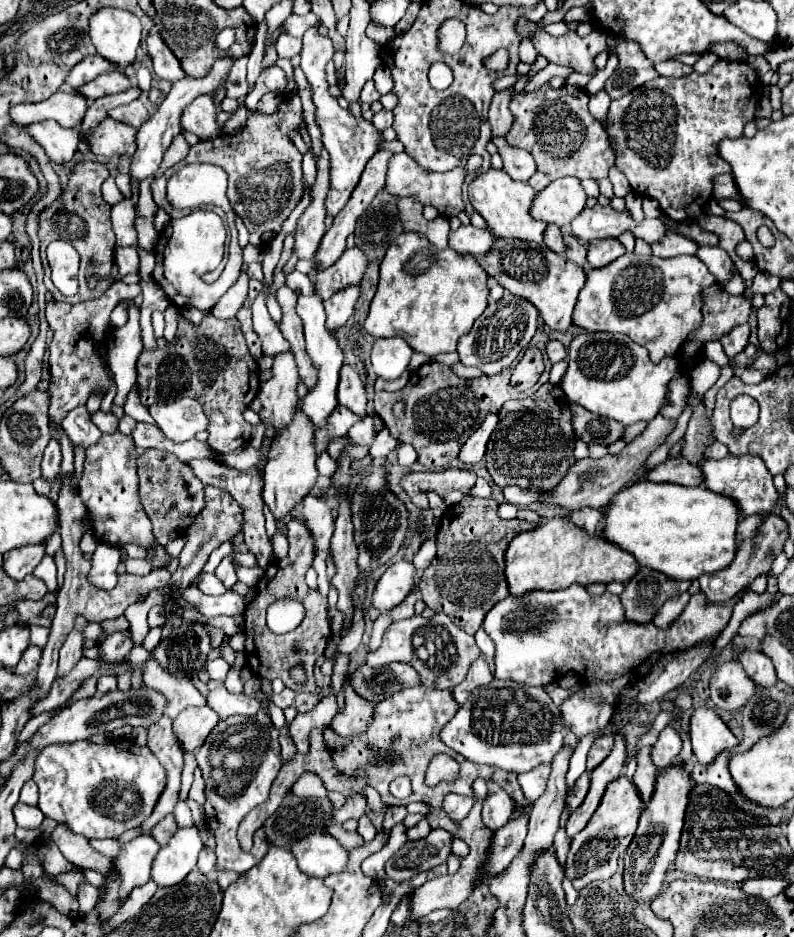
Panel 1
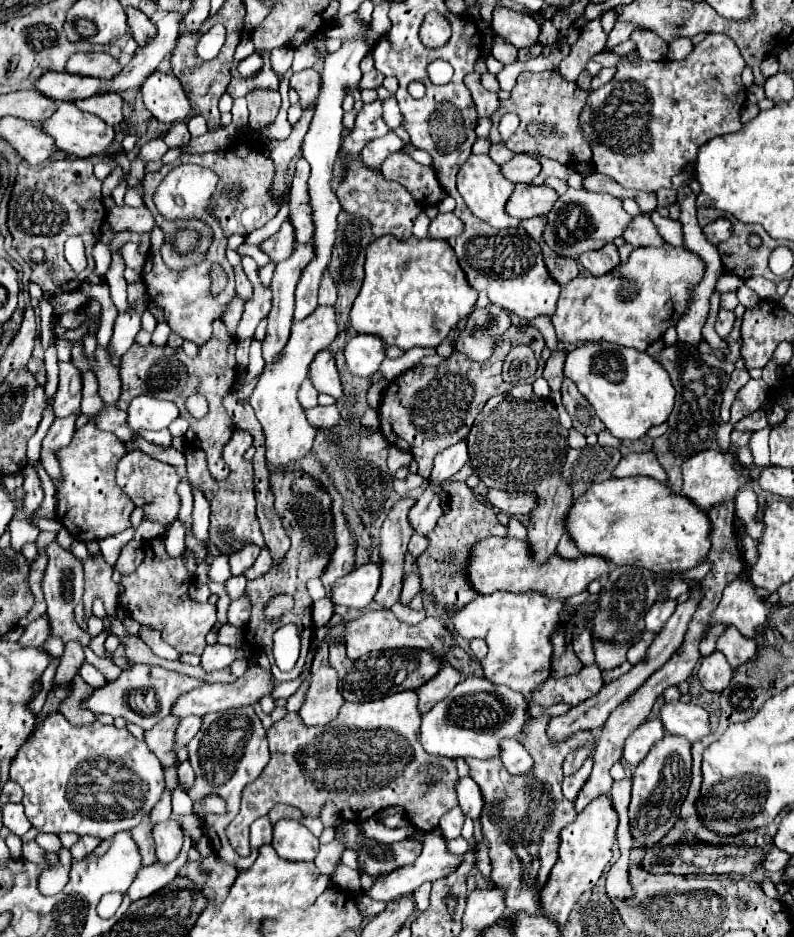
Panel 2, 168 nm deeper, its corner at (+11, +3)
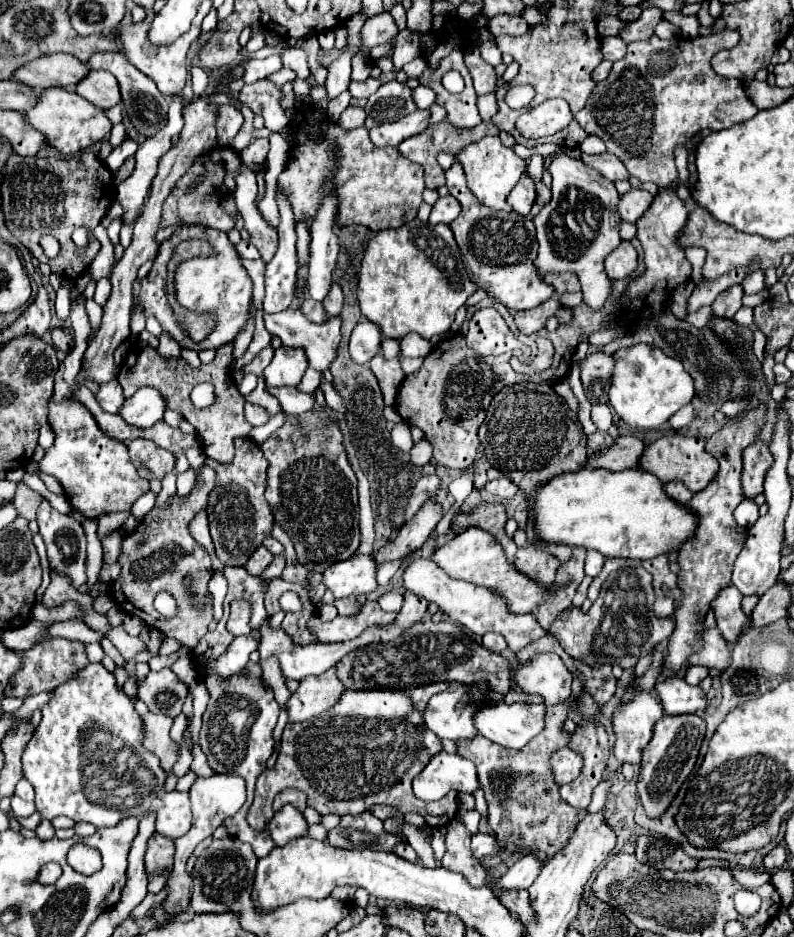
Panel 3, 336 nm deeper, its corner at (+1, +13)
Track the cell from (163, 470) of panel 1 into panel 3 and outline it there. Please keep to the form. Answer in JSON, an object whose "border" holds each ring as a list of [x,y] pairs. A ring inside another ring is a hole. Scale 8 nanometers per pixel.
{"border":[[[148,439],[130,441],[128,451],[138,475],[146,481],[150,479],[162,481],[168,473],[176,471],[176,457]]]}

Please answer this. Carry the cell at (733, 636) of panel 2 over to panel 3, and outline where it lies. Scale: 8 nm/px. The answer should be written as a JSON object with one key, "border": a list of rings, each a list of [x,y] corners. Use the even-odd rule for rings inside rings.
{"border":[[[726,587],[718,593],[712,607],[716,613],[718,629],[728,643],[736,643],[744,635],[744,629],[750,625],[750,617],[742,611],[742,595],[736,587]]]}

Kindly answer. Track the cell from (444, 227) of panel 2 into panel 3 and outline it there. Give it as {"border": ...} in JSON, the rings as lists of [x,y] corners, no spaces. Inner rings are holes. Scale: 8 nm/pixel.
{"border":[[[446,195],[434,203],[432,213],[430,213],[430,223],[432,225],[438,225],[438,223],[450,225],[458,215],[460,215],[460,203],[452,195]]]}

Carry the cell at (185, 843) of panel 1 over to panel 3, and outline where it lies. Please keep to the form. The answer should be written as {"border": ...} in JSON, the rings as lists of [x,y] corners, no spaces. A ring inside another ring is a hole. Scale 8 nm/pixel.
{"border":[[[170,791],[162,795],[162,807],[158,809],[156,817],[156,833],[168,837],[168,839],[178,839],[190,831],[190,797],[188,793],[180,791]]]}

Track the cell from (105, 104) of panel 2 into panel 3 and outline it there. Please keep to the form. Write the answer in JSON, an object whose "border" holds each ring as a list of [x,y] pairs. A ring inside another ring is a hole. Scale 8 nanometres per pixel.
{"border":[[[90,71],[90,75],[76,85],[76,93],[100,109],[110,109],[122,101],[118,81],[108,71]]]}

